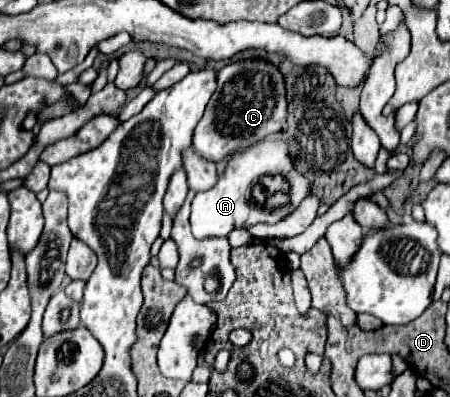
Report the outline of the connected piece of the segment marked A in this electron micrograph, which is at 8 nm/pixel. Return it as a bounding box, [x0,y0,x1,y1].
[190,140,310,240]

